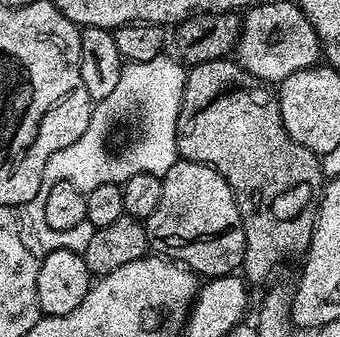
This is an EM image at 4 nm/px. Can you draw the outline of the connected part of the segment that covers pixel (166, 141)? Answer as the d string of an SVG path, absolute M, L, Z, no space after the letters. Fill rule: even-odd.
M161 56L154 60L129 62L125 65L114 92L110 92L110 96L104 101L95 103L86 132L82 132L82 136L78 136L74 144L54 152L54 156L46 160L40 185L41 195L50 192L55 182L69 182L74 184L74 188L87 192L98 188L98 184L123 184L127 178L138 172L161 176L170 172L170 168L178 161L176 125L178 112L182 108L186 70L175 57L168 57ZM127 115L136 118L140 135L120 155L108 154L108 146L104 143L104 137L108 134L108 121Z

